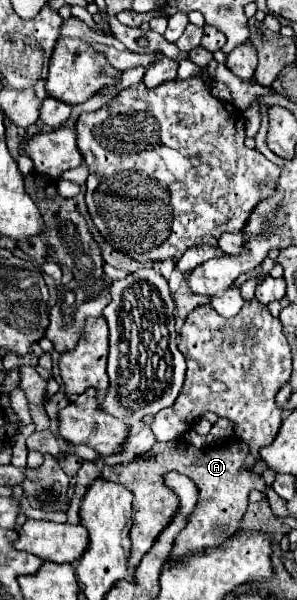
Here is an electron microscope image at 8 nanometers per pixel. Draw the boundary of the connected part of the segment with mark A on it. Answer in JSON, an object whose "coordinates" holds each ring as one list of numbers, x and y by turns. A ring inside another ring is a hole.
{"coordinates":[[234,434,226,440,230,444,216,444,206,448,194,448,182,440,170,440,170,442,156,442,154,448,138,460,132,460,126,466,104,466,102,478,110,482,126,484,130,492,134,492,132,502,132,528,130,528,130,540,132,540,132,554,128,560,130,568,136,568,142,560,142,556,152,548,154,540,160,536,160,532,170,524,174,514,180,508,178,496,164,486,164,474,170,470,176,472,190,472,190,480,198,486,198,502,194,512,188,516,186,528,178,534,174,548,168,556,168,562,182,558,190,552,206,550,214,544,222,544,222,540,230,534,234,534,240,528,240,518,246,512,248,506,248,494,250,490,266,490,264,478,252,472,242,472,242,460,248,456,246,444,242,444]]}

